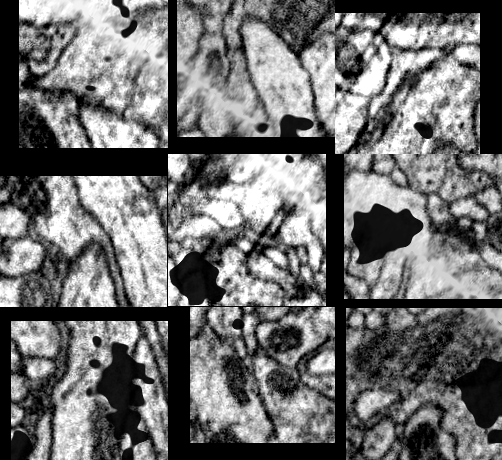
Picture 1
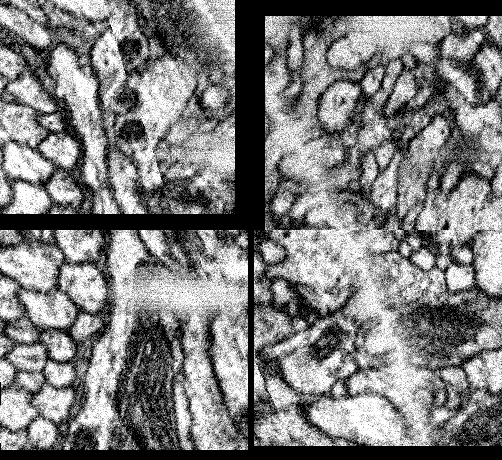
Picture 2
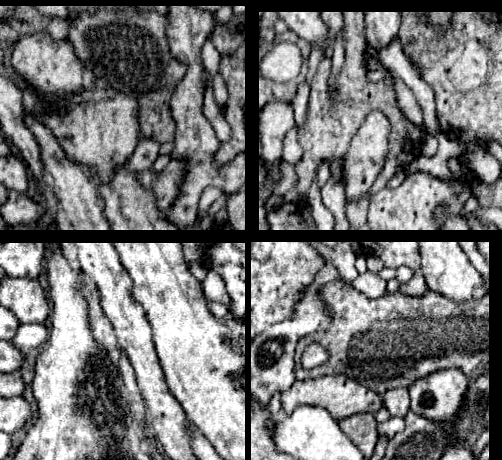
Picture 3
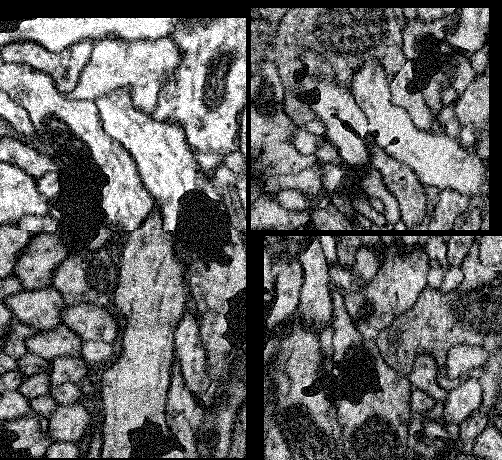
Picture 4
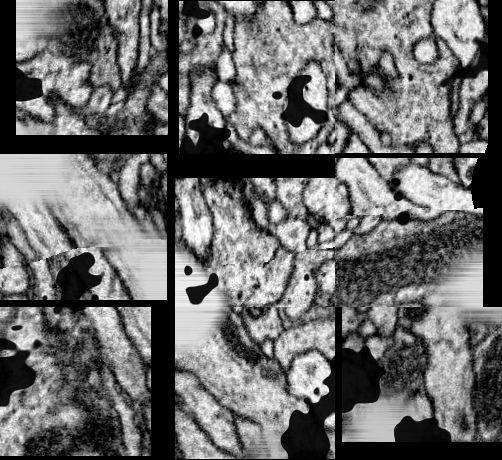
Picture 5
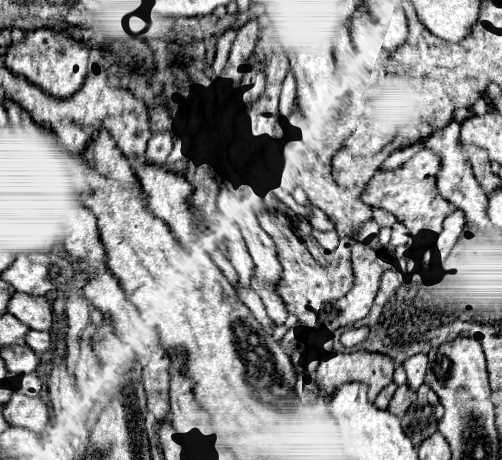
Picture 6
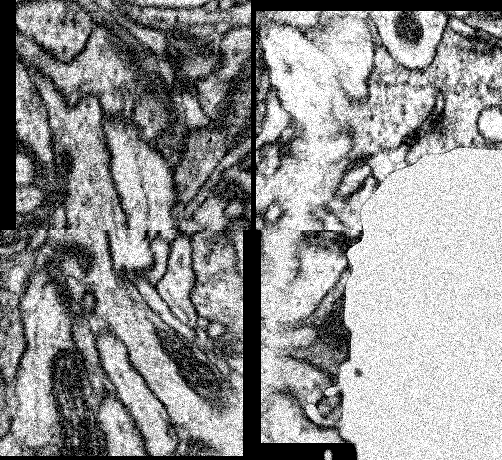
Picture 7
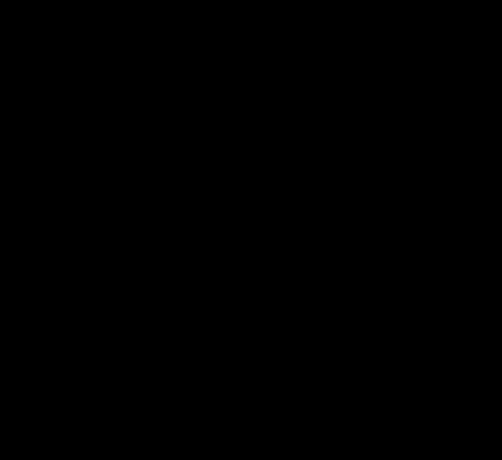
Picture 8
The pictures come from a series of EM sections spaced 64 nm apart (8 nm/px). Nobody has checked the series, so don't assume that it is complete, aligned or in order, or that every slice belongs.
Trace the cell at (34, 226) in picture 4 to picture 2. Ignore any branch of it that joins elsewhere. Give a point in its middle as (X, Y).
(20, 163)

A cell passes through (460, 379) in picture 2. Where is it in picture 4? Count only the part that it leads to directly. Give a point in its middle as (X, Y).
(463, 401)

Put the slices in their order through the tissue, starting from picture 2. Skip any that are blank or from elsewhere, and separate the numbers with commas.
2, 3, 5, 6, 7, 1, 4

